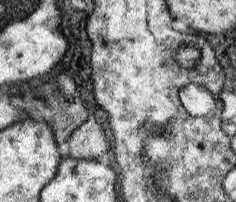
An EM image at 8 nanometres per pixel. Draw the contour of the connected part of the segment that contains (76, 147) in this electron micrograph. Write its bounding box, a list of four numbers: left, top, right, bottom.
[68,117,111,159]

